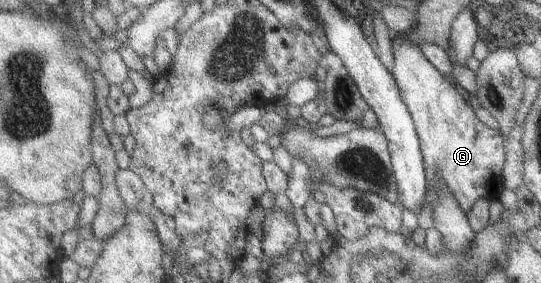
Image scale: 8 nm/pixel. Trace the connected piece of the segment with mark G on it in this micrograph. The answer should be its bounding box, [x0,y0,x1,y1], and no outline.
[392,35,506,213]

